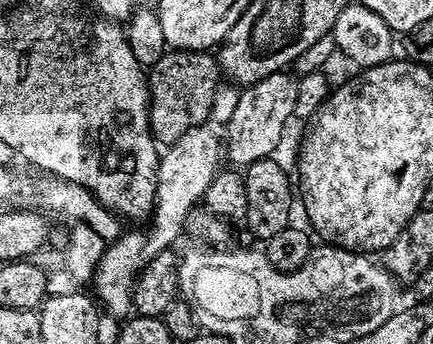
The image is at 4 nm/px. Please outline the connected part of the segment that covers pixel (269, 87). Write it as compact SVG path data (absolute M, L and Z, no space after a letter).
M287 70L270 73L262 81L247 84L232 107L232 116L228 119L228 143L226 139L226 159L237 168L247 168L249 163L269 158L272 150L280 143L284 130L288 127L288 118L293 118L296 98L301 84Z

